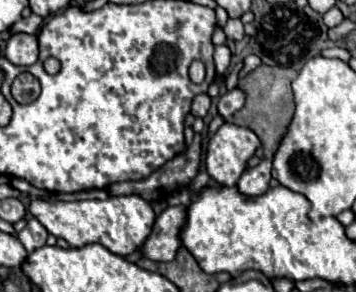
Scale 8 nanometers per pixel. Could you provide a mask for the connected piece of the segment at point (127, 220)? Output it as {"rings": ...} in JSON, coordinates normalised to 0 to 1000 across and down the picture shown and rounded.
{"rings":[[[306,671],[295,685],[216,685],[216,692],[98,678],[81,699],[81,726],[132,781],[138,801],[188,822],[199,849],[284,836],[334,877],[362,877],[385,863],[413,829],[435,767],[430,712],[390,671]]]}

